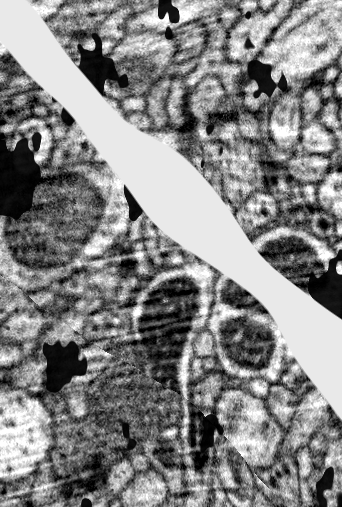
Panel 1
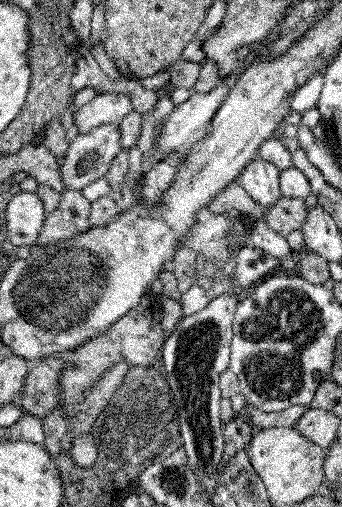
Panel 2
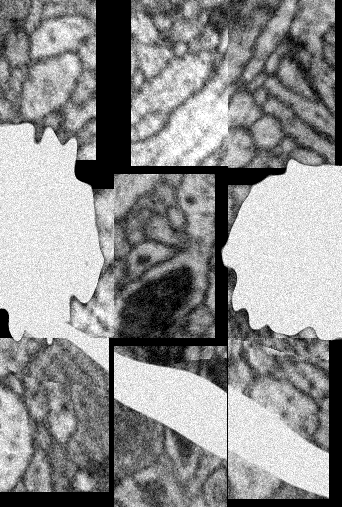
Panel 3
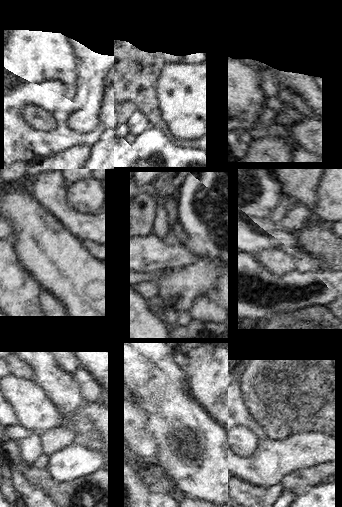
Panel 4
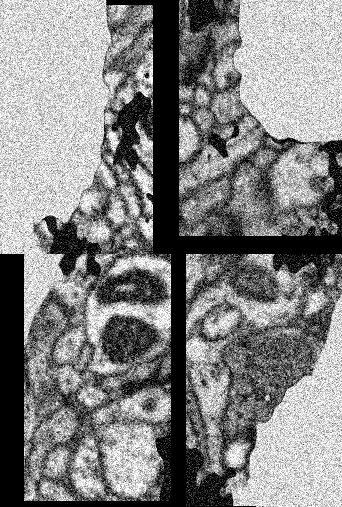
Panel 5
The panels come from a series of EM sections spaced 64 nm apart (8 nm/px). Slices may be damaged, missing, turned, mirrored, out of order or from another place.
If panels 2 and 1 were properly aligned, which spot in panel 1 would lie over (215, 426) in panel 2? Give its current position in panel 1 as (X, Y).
(181, 382)

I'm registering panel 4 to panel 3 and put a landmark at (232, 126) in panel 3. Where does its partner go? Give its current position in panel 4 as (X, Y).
(59, 192)

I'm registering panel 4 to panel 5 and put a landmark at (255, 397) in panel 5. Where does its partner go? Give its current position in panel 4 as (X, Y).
(312, 408)

